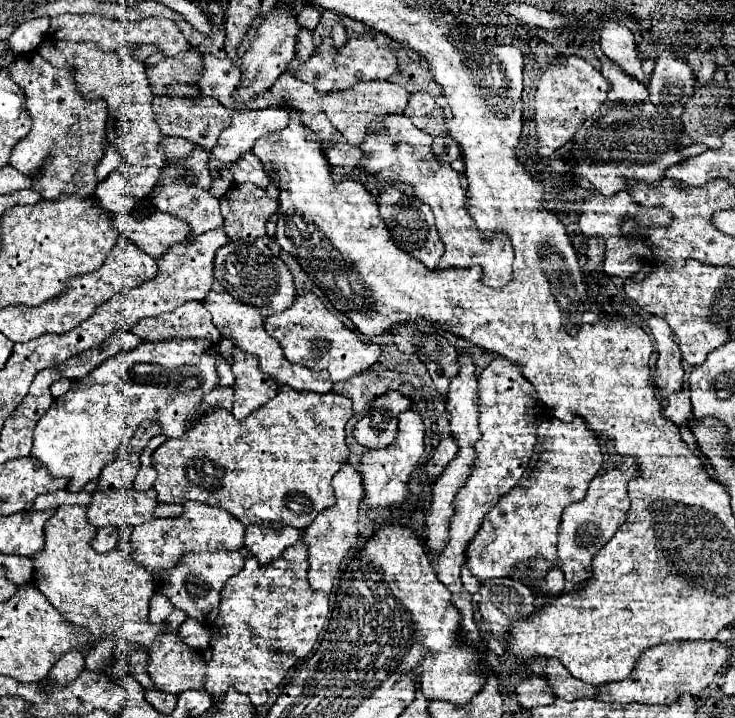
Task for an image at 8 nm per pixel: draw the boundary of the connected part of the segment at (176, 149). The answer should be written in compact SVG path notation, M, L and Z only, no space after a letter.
M166 137L162 147L166 153L166 161L170 163L170 161L180 161L180 159L188 157L192 153L192 147L196 147L196 145L186 139L180 139L180 137Z

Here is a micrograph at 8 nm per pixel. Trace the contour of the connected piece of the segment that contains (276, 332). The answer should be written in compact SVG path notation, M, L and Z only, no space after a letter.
M314 293L298 295L286 311L264 317L264 329L280 343L284 357L290 363L298 363L312 371L328 371L334 383L370 369L380 357L378 345L362 341L338 317L334 317Z

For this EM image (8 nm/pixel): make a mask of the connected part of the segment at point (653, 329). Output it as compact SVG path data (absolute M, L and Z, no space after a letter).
M648 317L646 327L648 327L648 331L656 343L656 351L658 351L654 379L656 379L660 395L668 397L672 393L682 391L684 369L682 369L682 353L678 349L676 335L668 327L668 323L664 323L664 319L660 319L660 317Z

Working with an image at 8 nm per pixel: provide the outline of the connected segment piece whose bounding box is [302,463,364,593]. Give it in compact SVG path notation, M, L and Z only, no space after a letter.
M342 463L340 471L332 479L334 495L336 495L336 505L330 507L328 511L322 511L312 525L302 533L302 541L308 545L308 581L312 589L320 589L330 593L334 579L340 573L340 563L346 559L350 553L350 547L358 539L358 503L364 495L362 489L362 477L358 471L352 469L350 463Z

